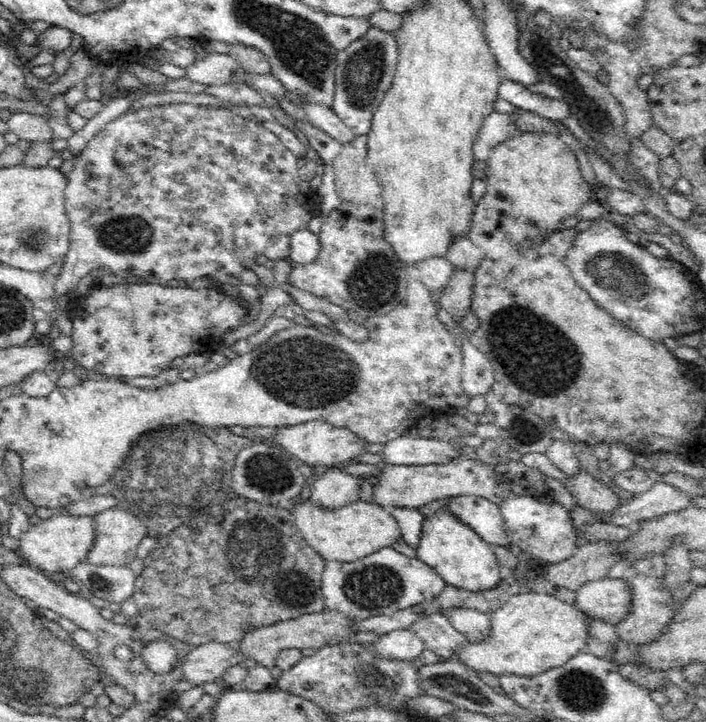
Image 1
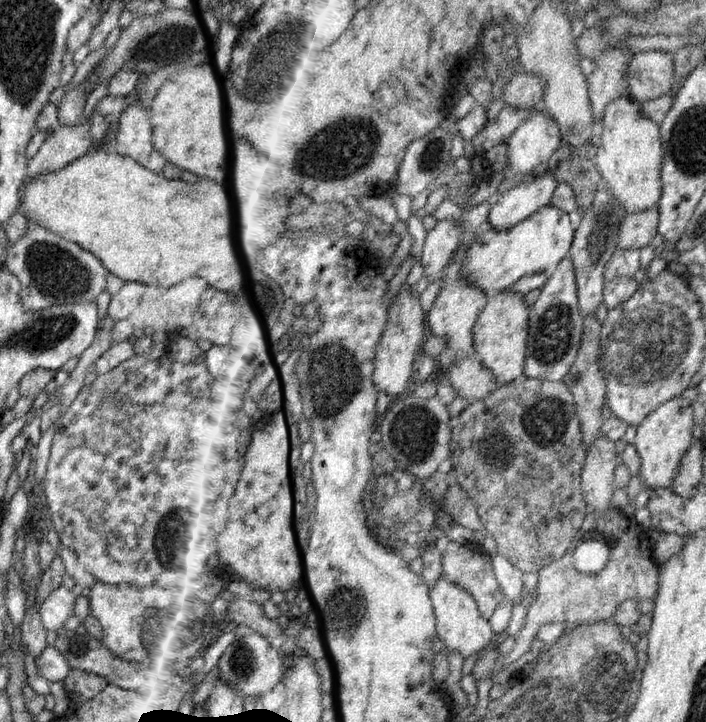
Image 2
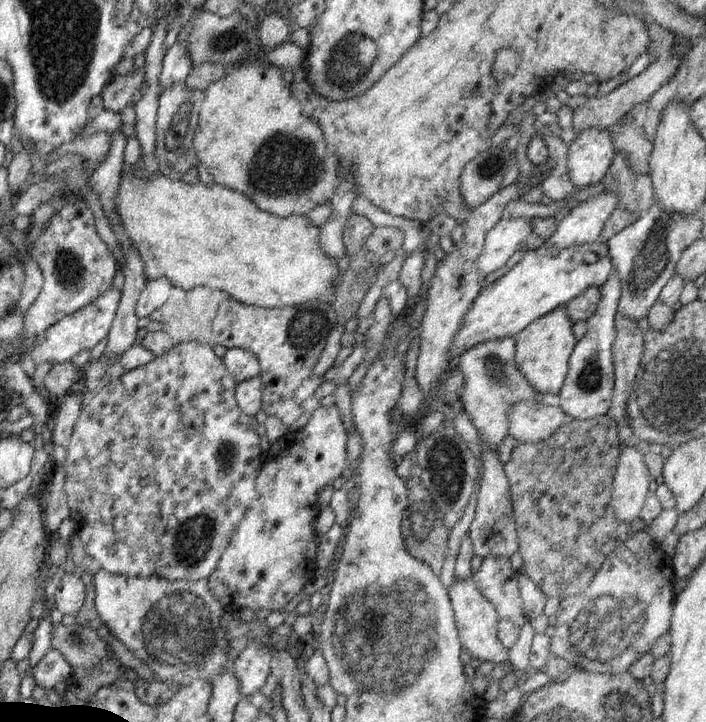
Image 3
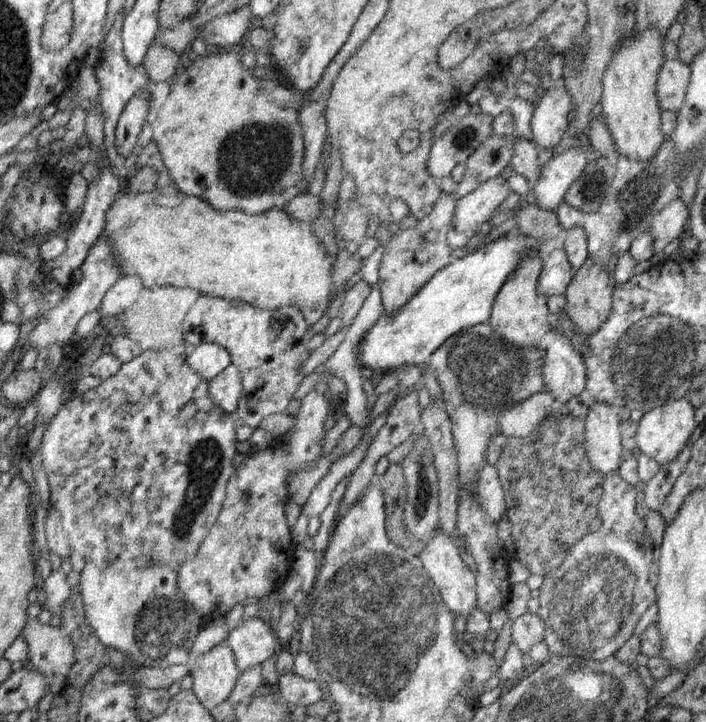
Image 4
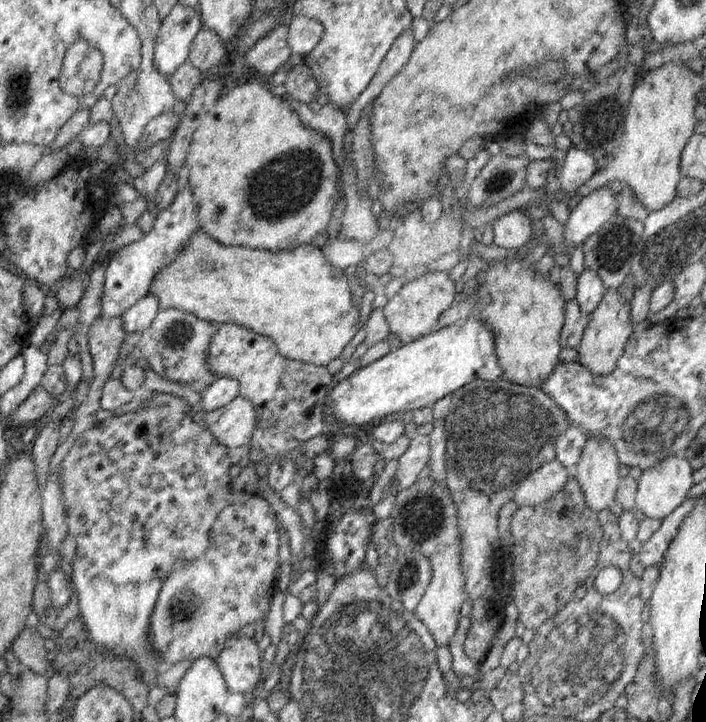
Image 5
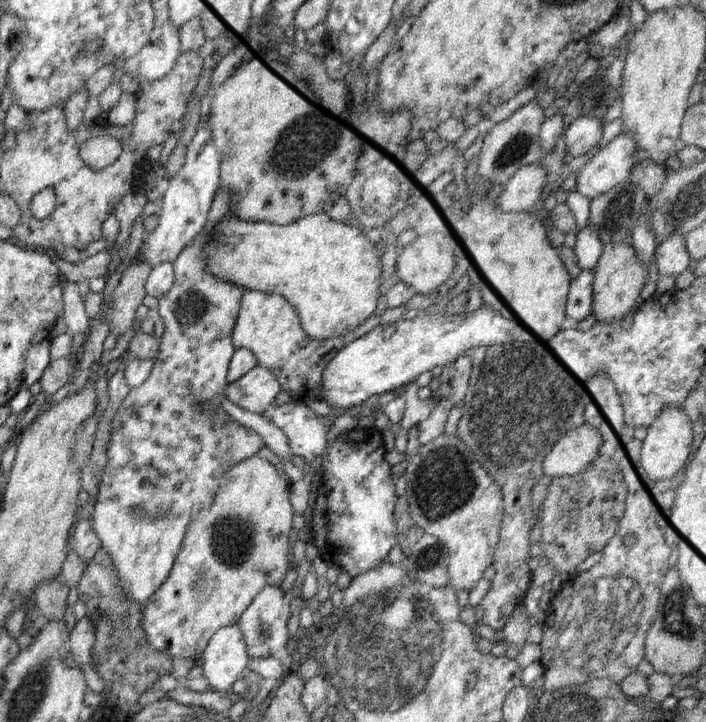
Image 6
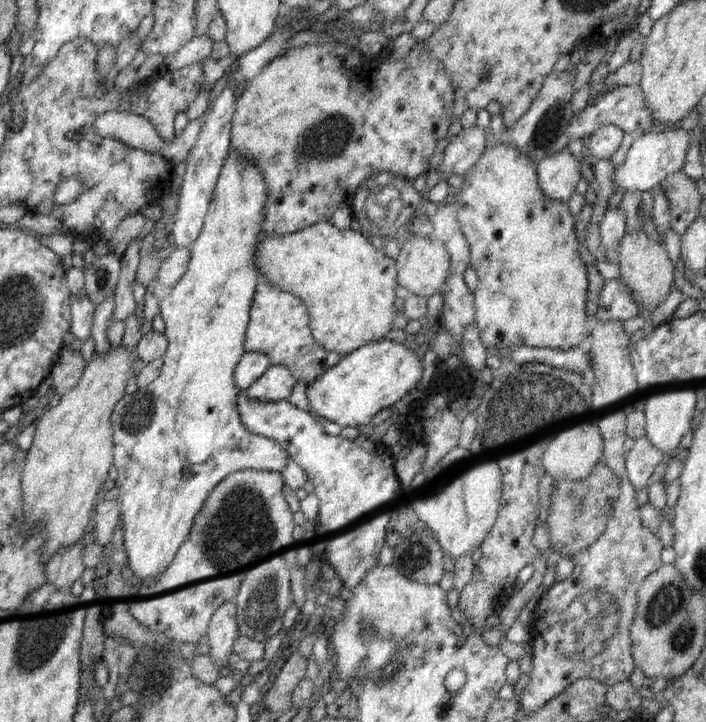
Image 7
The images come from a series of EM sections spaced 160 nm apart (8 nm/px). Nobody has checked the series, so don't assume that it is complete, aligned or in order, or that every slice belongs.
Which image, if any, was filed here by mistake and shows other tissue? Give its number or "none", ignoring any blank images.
none

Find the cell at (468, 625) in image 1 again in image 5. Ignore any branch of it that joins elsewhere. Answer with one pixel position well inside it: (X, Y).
(689, 282)

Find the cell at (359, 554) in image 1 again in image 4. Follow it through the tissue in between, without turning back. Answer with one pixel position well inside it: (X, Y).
(520, 315)

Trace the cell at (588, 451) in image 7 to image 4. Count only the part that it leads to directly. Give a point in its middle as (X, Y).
(517, 421)

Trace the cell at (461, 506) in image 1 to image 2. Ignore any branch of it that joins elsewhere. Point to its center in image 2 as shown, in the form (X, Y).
(515, 206)

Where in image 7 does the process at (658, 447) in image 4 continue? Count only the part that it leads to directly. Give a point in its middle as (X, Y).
(670, 408)

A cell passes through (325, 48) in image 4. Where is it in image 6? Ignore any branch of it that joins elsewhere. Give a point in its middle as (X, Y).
(361, 1)

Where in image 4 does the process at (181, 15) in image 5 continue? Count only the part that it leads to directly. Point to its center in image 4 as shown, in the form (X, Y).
(141, 26)

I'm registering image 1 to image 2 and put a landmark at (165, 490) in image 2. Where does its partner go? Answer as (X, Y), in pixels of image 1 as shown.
(171, 213)

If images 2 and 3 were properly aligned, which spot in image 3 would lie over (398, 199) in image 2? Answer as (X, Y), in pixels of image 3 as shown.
(443, 227)

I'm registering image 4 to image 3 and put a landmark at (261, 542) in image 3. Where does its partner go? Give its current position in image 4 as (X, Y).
(242, 542)

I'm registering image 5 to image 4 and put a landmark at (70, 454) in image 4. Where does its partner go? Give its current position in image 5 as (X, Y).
(70, 484)

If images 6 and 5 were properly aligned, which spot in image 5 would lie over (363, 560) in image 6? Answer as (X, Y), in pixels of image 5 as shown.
(342, 589)

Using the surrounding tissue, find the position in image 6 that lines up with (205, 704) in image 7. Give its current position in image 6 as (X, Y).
(210, 715)

